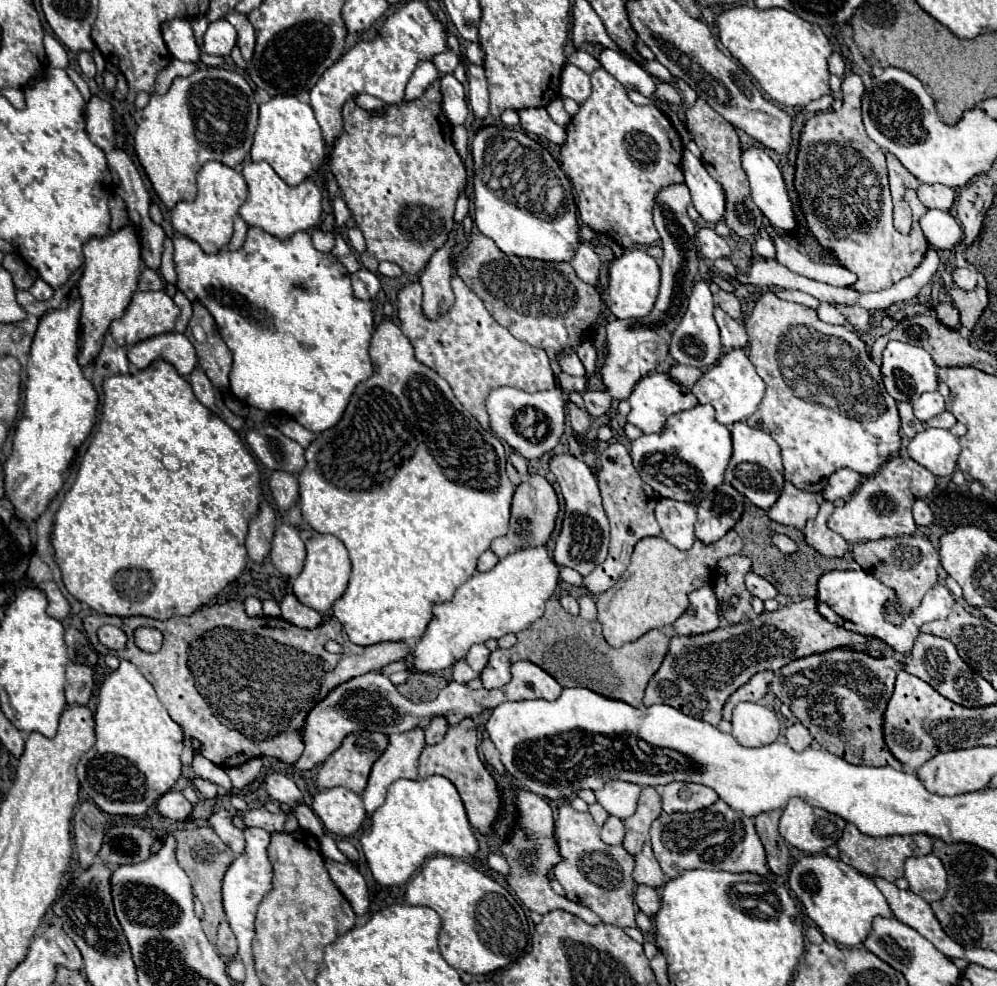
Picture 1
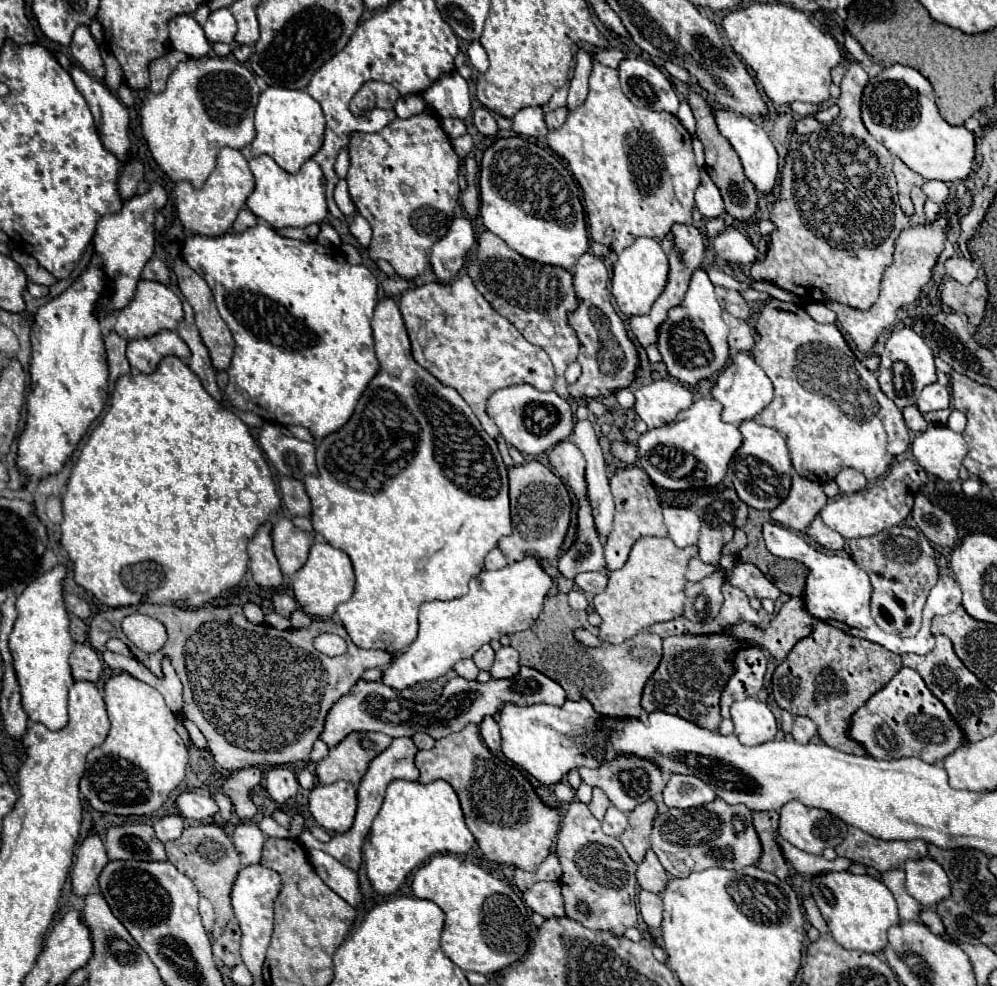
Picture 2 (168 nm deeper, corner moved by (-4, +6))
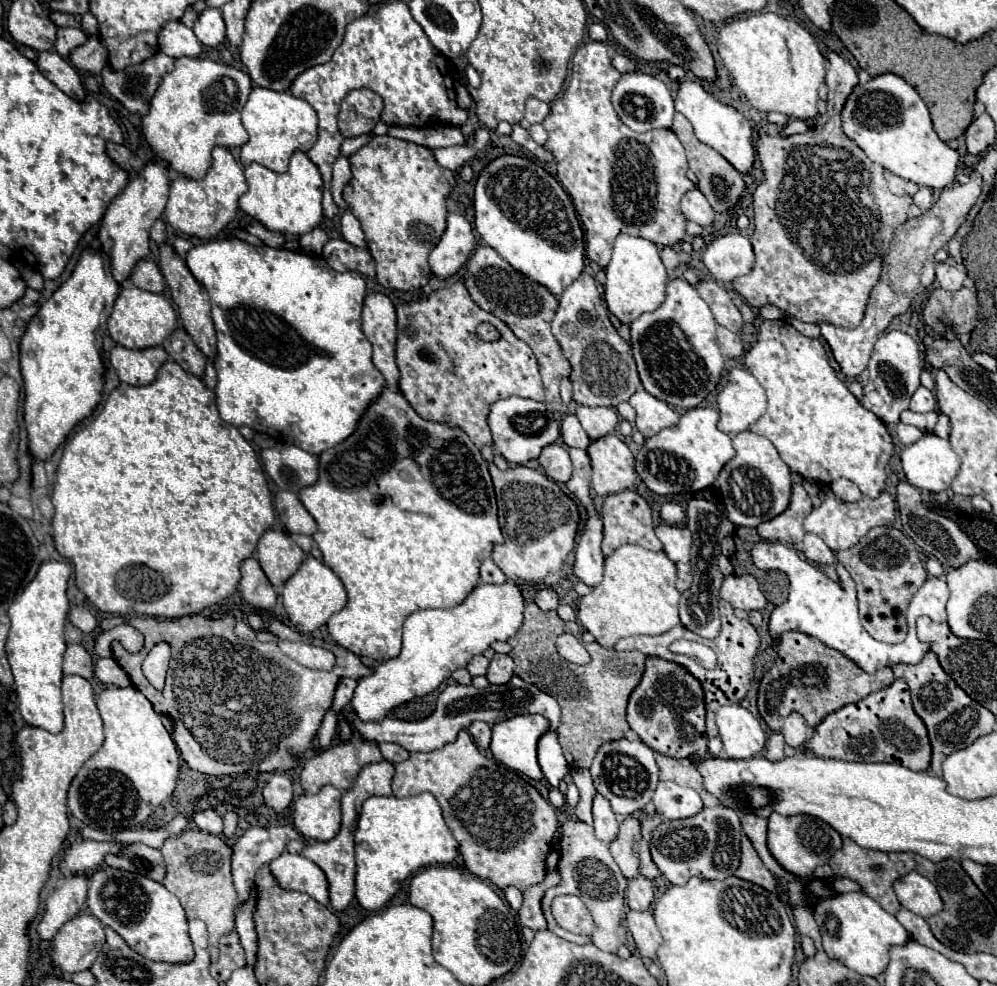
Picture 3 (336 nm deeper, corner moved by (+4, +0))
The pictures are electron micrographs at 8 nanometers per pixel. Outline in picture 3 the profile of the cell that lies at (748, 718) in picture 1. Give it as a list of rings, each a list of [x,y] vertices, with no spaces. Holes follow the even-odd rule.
[[[740,705],[722,707],[716,713],[718,737],[730,759],[750,759],[764,751],[766,733],[758,719]]]

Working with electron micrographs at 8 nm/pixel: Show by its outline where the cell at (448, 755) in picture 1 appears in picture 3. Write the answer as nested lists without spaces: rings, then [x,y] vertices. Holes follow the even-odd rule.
[[[460,731],[456,741],[430,753],[412,753],[396,765],[392,781],[396,797],[432,793],[464,859],[464,867],[498,889],[516,887],[526,891],[544,881],[546,857],[558,829],[554,807],[516,771],[496,765],[482,755],[468,735]]]

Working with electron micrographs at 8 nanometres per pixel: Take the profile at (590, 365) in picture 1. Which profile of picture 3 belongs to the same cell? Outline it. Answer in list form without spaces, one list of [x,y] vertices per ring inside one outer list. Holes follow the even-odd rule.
[[[584,271],[560,297],[560,307],[552,321],[552,335],[572,365],[570,381],[576,403],[588,407],[616,407],[636,393],[640,379],[630,345],[610,323],[608,309],[602,305],[602,297],[590,273]]]

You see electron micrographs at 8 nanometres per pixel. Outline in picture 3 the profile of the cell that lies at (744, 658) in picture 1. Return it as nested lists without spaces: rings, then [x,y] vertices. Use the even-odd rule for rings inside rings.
[[[658,657],[646,659],[642,681],[628,699],[628,725],[630,729],[656,753],[672,759],[706,757],[706,727],[704,727],[704,693],[700,683],[680,665],[660,661]]]

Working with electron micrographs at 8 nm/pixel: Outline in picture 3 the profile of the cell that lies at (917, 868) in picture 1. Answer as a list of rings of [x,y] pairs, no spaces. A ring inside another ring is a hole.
[[[916,871],[904,875],[900,881],[896,881],[893,889],[896,891],[901,908],[904,907],[924,919],[940,913],[940,909],[942,909],[942,899],[940,899],[936,887]]]

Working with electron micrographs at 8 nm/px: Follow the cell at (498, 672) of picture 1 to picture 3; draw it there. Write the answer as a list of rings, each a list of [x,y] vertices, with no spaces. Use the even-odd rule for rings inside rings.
[[[494,655],[494,659],[490,661],[490,669],[486,673],[488,681],[490,683],[496,683],[496,685],[502,685],[502,683],[508,683],[510,677],[514,673],[514,661],[510,655]]]

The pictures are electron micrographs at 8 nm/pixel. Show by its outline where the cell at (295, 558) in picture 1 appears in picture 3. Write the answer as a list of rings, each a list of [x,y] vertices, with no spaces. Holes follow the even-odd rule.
[[[268,529],[256,547],[256,561],[260,563],[268,581],[280,589],[304,561],[304,551],[284,531]]]

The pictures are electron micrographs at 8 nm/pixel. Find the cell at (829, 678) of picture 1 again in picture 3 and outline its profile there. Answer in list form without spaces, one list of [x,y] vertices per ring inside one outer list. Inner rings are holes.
[[[784,633],[776,647],[778,659],[770,667],[770,671],[762,677],[758,689],[758,711],[766,725],[772,731],[780,731],[784,725],[784,717],[788,713],[798,711],[806,719],[810,727],[820,723],[828,713],[864,699],[866,695],[886,689],[894,683],[892,669],[880,669],[876,673],[864,673],[858,665],[852,665],[848,657],[828,649],[828,645],[820,643],[814,637],[804,633]]]

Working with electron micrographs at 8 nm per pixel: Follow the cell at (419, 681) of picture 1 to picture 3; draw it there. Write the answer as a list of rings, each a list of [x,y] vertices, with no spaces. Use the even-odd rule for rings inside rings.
[[[440,689],[432,691],[430,695],[426,695],[426,697],[422,697],[422,699],[416,699],[416,701],[410,701],[410,703],[400,705],[400,707],[392,713],[392,717],[404,719],[404,721],[426,719],[426,717],[434,711],[434,707],[436,707],[436,697],[438,697],[438,693],[440,693]]]

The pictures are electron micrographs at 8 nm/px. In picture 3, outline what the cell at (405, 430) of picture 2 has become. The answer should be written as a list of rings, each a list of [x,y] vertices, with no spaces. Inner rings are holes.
[[[368,293],[364,299],[364,309],[362,309],[362,331],[366,335],[366,339],[372,343],[374,347],[374,355],[372,361],[376,365],[376,369],[384,375],[386,379],[386,389],[384,393],[366,409],[364,417],[358,423],[358,429],[354,431],[352,437],[348,437],[346,441],[342,441],[340,445],[324,451],[322,455],[318,455],[320,461],[320,477],[316,485],[304,487],[300,491],[300,501],[306,507],[306,511],[316,519],[318,523],[318,531],[314,533],[314,541],[318,545],[318,549],[324,555],[324,563],[340,577],[340,581],[344,583],[347,593],[346,607],[338,613],[334,613],[328,621],[328,633],[330,637],[342,645],[344,649],[356,653],[356,655],[366,655],[370,659],[376,661],[386,661],[392,659],[400,653],[400,645],[402,645],[402,625],[406,621],[406,617],[418,609],[444,609],[444,607],[456,607],[460,605],[470,593],[472,589],[480,583],[480,575],[478,575],[478,567],[480,563],[490,557],[494,545],[504,543],[500,525],[498,525],[498,515],[496,515],[496,497],[494,497],[494,485],[488,473],[488,463],[482,459],[480,451],[476,445],[472,445],[470,437],[462,431],[462,429],[452,429],[450,425],[440,425],[440,423],[432,423],[432,421],[424,421],[410,405],[408,401],[404,401],[402,391],[398,389],[398,367],[394,361],[394,345],[396,345],[396,311],[394,311],[394,303],[390,301],[390,297],[386,297],[384,293]]]

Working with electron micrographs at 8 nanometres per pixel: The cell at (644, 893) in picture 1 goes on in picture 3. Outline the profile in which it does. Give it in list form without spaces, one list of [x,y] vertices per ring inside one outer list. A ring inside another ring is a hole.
[[[628,911],[628,917],[626,917],[626,923],[628,923],[628,929],[634,937],[634,943],[640,951],[640,957],[644,959],[654,959],[656,957],[656,951],[658,947],[662,945],[662,935],[656,927],[656,921],[652,917],[650,911]]]

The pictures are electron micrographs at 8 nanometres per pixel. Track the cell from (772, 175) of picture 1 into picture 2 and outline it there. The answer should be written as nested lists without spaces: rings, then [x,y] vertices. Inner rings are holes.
[[[720,109],[720,111],[714,111],[714,117],[716,117],[720,133],[736,149],[736,153],[738,153],[738,157],[742,161],[746,177],[754,183],[754,187],[762,195],[770,195],[774,191],[774,187],[776,187],[776,181],[778,181],[778,153],[776,153],[774,145],[772,145],[772,141],[768,139],[768,135],[762,131],[762,127],[756,121],[752,121],[748,117],[742,117],[742,115],[736,115],[734,111]]]

